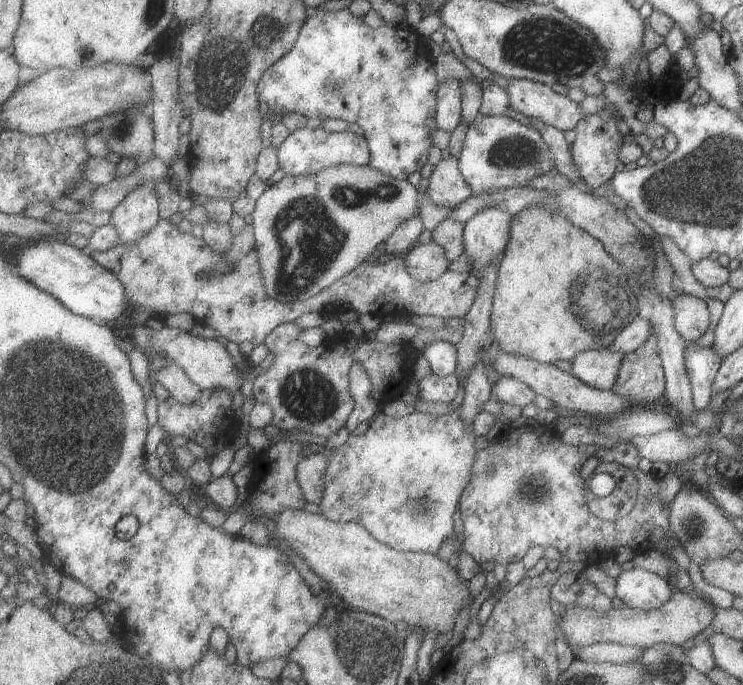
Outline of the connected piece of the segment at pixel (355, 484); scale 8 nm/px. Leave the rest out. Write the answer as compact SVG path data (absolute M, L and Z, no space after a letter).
M458 410L442 416L415 411L402 418L379 413L367 433L351 435L341 447L329 452L330 468L326 473L322 513L334 522L359 522L378 540L402 552L438 555L446 540L454 540L456 550L462 554L465 543L458 537L454 516L461 510L462 496L474 480L474 466L479 454L476 435Z

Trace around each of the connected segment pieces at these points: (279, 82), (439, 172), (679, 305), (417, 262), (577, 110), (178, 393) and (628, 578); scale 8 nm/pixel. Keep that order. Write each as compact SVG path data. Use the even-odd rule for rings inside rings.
M349 7L335 12L321 9L313 14L302 28L294 50L262 77L260 102L266 102L278 117L296 111L310 118L357 122L365 131L372 152L372 162L367 165L394 178L408 180L414 172L422 172L430 162L430 150L434 146L432 130L440 128L437 116L441 82L436 59L428 46L429 40L415 27L386 25L376 30L365 17L356 16Z
M454 156L440 160L430 178L428 192L444 208L458 207L475 194L461 169L461 159Z
M680 289L675 292L670 302L672 302L672 320L676 332L685 342L698 340L710 326L707 302Z
M435 240L428 244L419 243L406 257L410 272L422 282L440 280L450 268L451 260L446 248Z
M508 79L506 92L512 109L530 118L538 118L566 132L586 118L580 104L568 94L555 92L551 86L526 79Z
M178 363L157 370L155 381L165 384L174 398L182 404L196 404L203 394L203 388Z
M634 567L620 573L616 594L626 607L647 611L660 608L675 591L660 574Z

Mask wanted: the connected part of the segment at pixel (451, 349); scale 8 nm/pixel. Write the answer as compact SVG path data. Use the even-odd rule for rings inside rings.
M438 337L423 346L422 353L432 364L432 370L438 376L450 376L459 368L459 344L443 340Z

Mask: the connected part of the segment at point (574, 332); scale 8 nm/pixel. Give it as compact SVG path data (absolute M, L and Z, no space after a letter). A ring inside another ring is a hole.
M542 204L530 206L513 215L509 244L498 266L489 341L496 340L508 354L520 354L541 363L571 361L578 352L608 349L618 332L639 315L637 302L625 268L606 252L602 242L574 226L564 214L550 212Z

